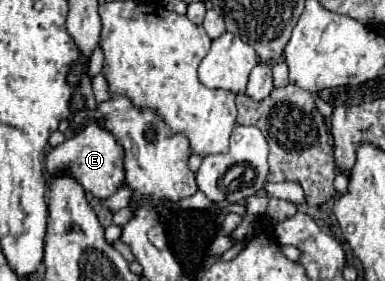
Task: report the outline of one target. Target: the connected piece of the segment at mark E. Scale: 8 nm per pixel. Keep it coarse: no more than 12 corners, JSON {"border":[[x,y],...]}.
{"border":[[98,122],[46,158],[96,198],[124,186],[124,150]]}

